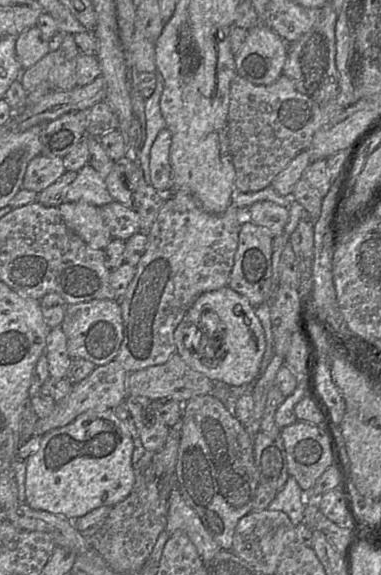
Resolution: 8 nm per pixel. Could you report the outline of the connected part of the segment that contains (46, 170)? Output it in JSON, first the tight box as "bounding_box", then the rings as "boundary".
{"bounding_box":[22,155,65,194],"boundary":[[[38,155],[27,166],[22,189],[39,194],[65,172],[63,157]]]}

